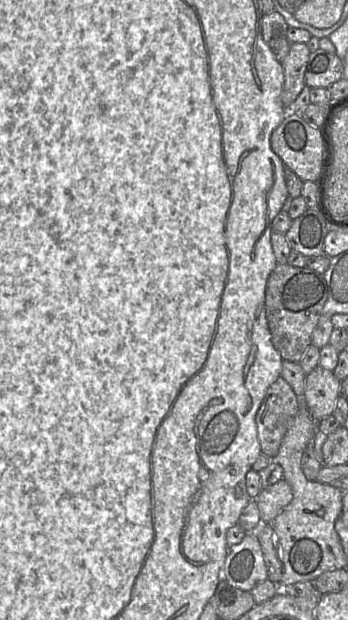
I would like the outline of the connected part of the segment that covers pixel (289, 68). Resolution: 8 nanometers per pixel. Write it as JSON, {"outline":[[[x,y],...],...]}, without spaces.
{"outline":[[[291,43],[290,50],[282,62],[284,83],[282,103],[286,110],[292,110],[293,103],[306,86],[305,72],[311,51],[305,43]]]}

